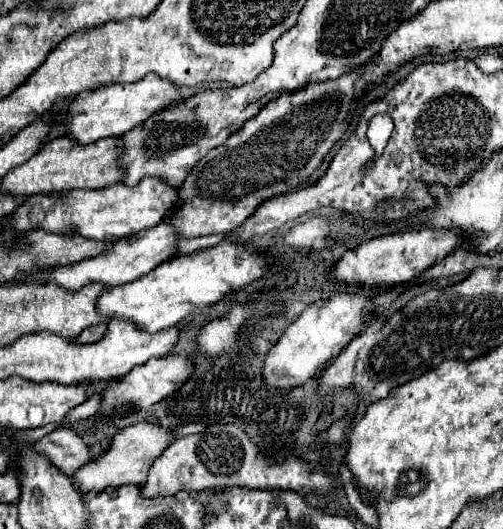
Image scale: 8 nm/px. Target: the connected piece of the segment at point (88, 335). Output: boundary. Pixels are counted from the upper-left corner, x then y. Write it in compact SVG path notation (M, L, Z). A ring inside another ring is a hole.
M99 323L99 325L87 327L85 331L81 331L81 335L75 341L77 343L95 343L105 335L105 331L107 331L107 323Z

